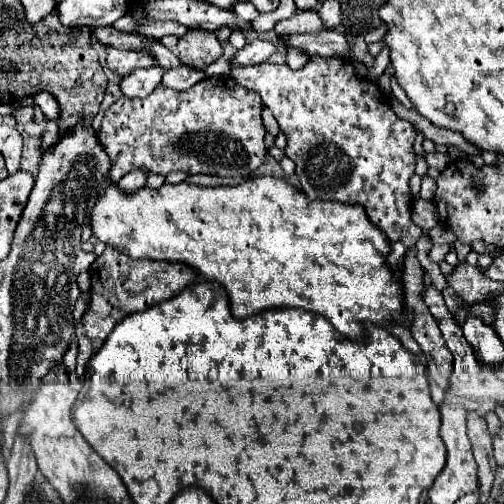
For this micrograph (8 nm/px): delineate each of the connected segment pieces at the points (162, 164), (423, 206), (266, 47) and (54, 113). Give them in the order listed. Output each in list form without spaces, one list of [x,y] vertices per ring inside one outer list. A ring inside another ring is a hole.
[[[230,75],[226,77],[208,77],[186,91],[174,91],[168,87],[156,87],[146,99],[128,99],[120,97],[114,105],[104,111],[102,127],[98,131],[98,141],[104,145],[112,161],[110,181],[118,183],[126,173],[134,169],[148,169],[152,173],[168,175],[170,171],[188,171],[192,175],[206,173],[218,177],[250,175],[256,171],[266,157],[264,147],[264,125],[262,125],[262,101],[258,93],[238,85]]]
[[[418,199],[412,205],[412,221],[422,227],[424,231],[430,231],[432,227],[438,225],[438,217],[436,217],[436,207],[432,201],[424,201]]]
[[[254,39],[250,43],[246,43],[244,49],[240,49],[232,59],[230,59],[230,67],[236,65],[258,65],[264,63],[268,59],[268,55],[274,53],[274,45],[270,41],[260,41]]]
[[[46,91],[36,93],[34,95],[34,103],[42,109],[42,113],[46,115],[46,119],[58,121],[58,103],[56,103],[56,99],[50,93],[46,93]]]

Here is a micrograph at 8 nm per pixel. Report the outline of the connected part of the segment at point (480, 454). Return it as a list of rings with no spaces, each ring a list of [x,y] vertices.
[[[470,411],[466,413],[466,423],[468,423],[468,437],[472,443],[472,455],[478,465],[478,477],[480,477],[480,503],[484,503],[490,495],[490,487],[494,481],[494,471],[496,471],[496,461],[492,457],[492,437],[488,433],[486,421]]]

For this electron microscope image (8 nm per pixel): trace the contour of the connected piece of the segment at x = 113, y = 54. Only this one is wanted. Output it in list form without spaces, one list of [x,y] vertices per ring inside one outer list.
[[[108,47],[108,69],[118,73],[118,75],[130,75],[134,69],[146,69],[152,67],[156,61],[152,59],[150,53],[144,51],[122,51]]]

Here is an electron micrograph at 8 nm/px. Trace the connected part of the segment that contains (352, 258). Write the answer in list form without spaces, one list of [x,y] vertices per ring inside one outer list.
[[[254,177],[236,187],[200,187],[186,181],[178,185],[164,183],[158,189],[144,187],[136,193],[124,193],[120,187],[108,185],[96,195],[90,227],[98,241],[134,259],[184,263],[206,281],[222,285],[236,319],[268,309],[296,307],[326,317],[338,333],[354,341],[364,335],[362,321],[376,325],[384,325],[390,319],[404,321],[400,271],[392,271],[384,261],[390,253],[390,241],[368,221],[364,207],[340,201],[312,201],[278,177]]]

